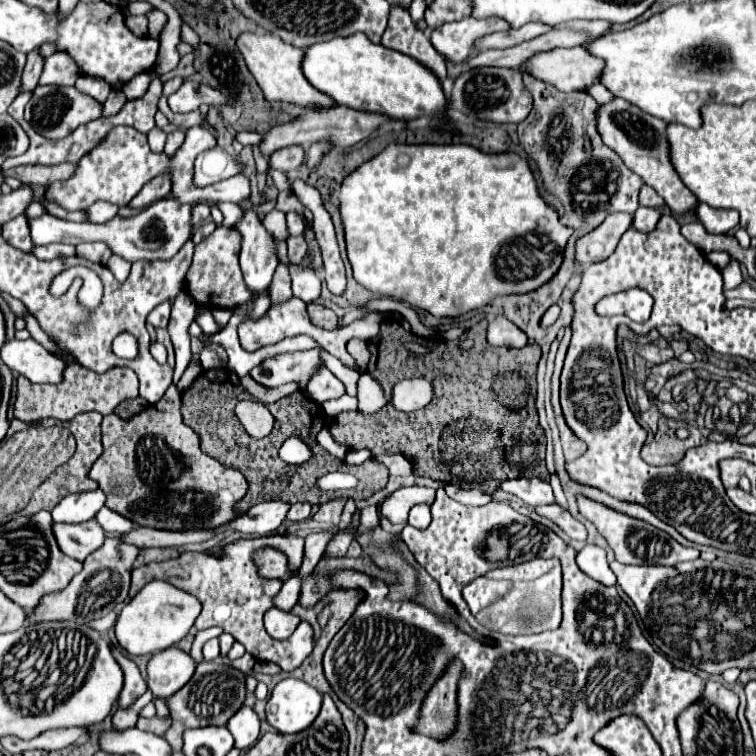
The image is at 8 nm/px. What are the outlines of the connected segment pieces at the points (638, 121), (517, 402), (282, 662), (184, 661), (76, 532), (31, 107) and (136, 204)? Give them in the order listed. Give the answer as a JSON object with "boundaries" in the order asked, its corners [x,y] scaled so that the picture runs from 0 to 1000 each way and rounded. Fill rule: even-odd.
{"boundaries":[[[[812,130],[810,135],[804,135],[788,146],[788,169],[794,172],[799,190],[804,196],[810,196],[839,230],[844,230],[857,246],[862,246],[868,251],[868,257],[876,259],[894,283],[907,283],[923,270],[921,259],[905,246],[897,228],[889,222],[878,159],[865,156],[857,148],[849,148],[847,143],[836,140],[828,132]]],[[[508,423],[503,429],[503,439],[495,447],[497,452],[497,476],[487,484],[492,500],[505,511],[508,526],[516,526],[519,511],[526,500],[542,497],[566,497],[574,505],[577,524],[569,537],[550,542],[550,545],[529,545],[524,540],[503,540],[497,548],[479,548],[474,542],[460,542],[447,548],[435,567],[444,585],[458,587],[460,593],[487,593],[495,603],[508,601],[545,601],[550,603],[550,627],[566,630],[574,635],[587,635],[606,646],[632,646],[643,653],[653,653],[659,640],[669,632],[688,632],[688,630],[712,630],[725,635],[725,622],[720,614],[720,569],[712,563],[712,548],[706,540],[709,529],[709,481],[714,476],[714,458],[696,455],[688,463],[680,460],[653,460],[643,452],[643,426],[640,437],[630,437],[627,458],[614,466],[606,460],[603,452],[579,452],[579,450],[561,450],[545,439],[537,439],[524,423]],[[534,450],[561,450],[571,458],[571,466],[563,471],[550,471],[534,460]],[[693,540],[693,556],[683,556],[677,545],[688,545]]],[[[352,709],[352,712],[331,712],[331,714],[312,714],[310,720],[302,720],[294,733],[283,735],[278,730],[246,730],[235,741],[217,741],[217,743],[198,743],[185,751],[175,754],[175,775],[172,788],[180,788],[190,772],[198,767],[217,767],[228,775],[259,788],[267,799],[267,812],[262,823],[257,825],[262,833],[272,833],[278,828],[291,828],[296,836],[307,839],[328,865],[333,865],[339,873],[349,876],[365,876],[373,886],[389,886],[415,857],[413,844],[413,828],[407,823],[397,823],[397,828],[389,833],[389,839],[378,847],[365,847],[354,841],[347,815],[352,807],[361,803],[360,791],[373,778],[373,767],[354,767],[341,759],[341,751],[336,746],[336,730],[344,725],[365,725],[373,730],[381,741],[381,751],[392,754],[399,749],[402,738],[402,722],[399,712],[392,709]]],[[[222,857],[204,865],[196,876],[196,910],[204,923],[225,923],[257,892],[259,876],[238,857]]],[[[127,688],[106,693],[71,693],[71,709],[79,728],[106,743],[111,743],[114,735],[127,730],[127,725],[132,725],[140,712]]],[[[50,114],[34,138],[34,159],[45,167],[48,175],[63,183],[87,183],[93,175],[98,175],[103,167],[116,164],[119,159],[127,159],[135,153],[135,138],[124,130],[106,124],[98,114],[93,116],[77,116],[77,114]]],[[[206,233],[206,238],[198,238],[185,251],[185,257],[175,265],[172,275],[190,275],[193,270],[198,270],[204,265],[217,262],[222,254],[225,254],[225,238],[222,238],[222,233]]]]}

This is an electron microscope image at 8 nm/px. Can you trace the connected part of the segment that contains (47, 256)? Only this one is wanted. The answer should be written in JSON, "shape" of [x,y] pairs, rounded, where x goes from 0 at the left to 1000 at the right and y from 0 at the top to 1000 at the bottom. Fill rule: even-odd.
{"shape":[[[61,323],[61,325],[42,328],[42,336],[53,344],[71,344],[79,339],[98,339],[101,331],[93,323]]]}

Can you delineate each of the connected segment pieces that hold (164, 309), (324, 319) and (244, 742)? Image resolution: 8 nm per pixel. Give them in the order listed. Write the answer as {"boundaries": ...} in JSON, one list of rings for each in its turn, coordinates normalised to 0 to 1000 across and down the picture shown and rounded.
{"boundaries":[[[[212,402],[212,407],[204,407],[196,418],[196,426],[204,431],[204,434],[220,434],[222,431],[222,423],[225,423],[225,402]]],[[[410,402],[407,405],[407,418],[410,418],[415,431],[434,434],[434,437],[442,437],[447,431],[447,418],[442,415],[442,410],[437,410],[426,402]]],[[[320,934],[307,952],[302,955],[302,966],[310,974],[310,987],[317,992],[328,992],[344,968],[344,950],[339,947],[339,942],[331,934]]]]}

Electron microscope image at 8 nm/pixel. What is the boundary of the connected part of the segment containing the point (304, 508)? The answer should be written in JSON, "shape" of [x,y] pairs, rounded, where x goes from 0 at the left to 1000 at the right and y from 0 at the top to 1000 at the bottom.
{"shape":[[[394,664],[394,667],[386,667],[386,672],[381,677],[381,688],[384,690],[397,690],[397,688],[410,685],[410,680],[413,680],[413,669],[407,664],[399,664],[399,667]]]}

